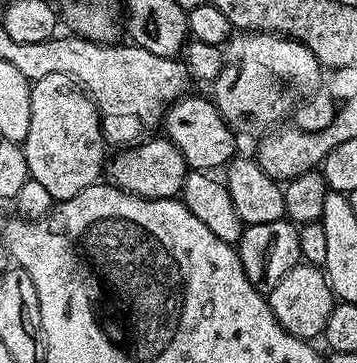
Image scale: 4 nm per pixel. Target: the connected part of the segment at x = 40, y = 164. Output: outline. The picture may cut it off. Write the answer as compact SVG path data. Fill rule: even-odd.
M50 73L50 77L42 77L32 83L30 97L30 133L26 133L22 144L26 153L28 174L38 185L46 188L53 201L78 197L82 189L101 182L102 172L106 167L104 159L104 131L100 112L87 91L79 83L62 73Z

